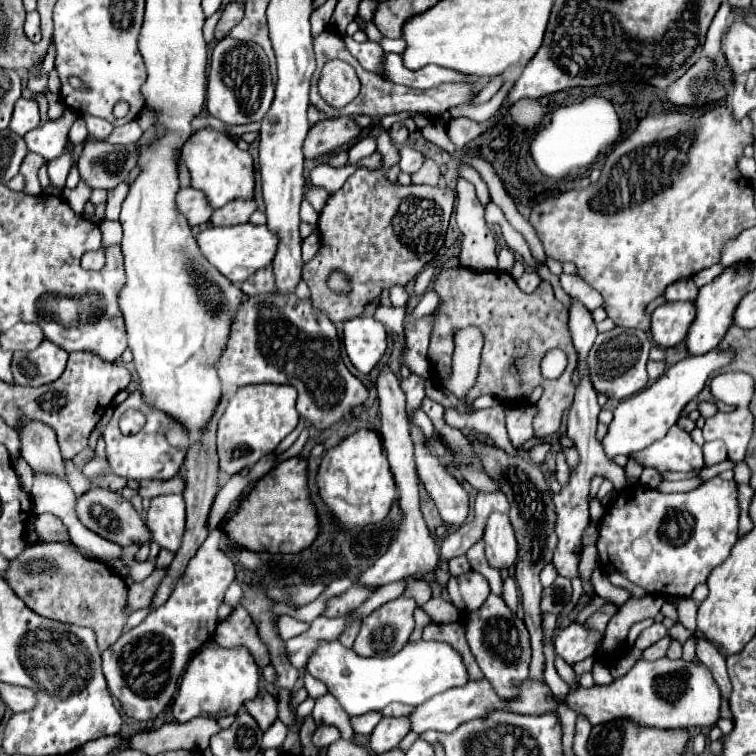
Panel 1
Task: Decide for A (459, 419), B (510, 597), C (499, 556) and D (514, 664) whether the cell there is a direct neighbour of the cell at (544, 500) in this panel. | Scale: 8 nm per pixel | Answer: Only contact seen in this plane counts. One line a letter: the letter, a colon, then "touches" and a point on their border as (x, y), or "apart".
A: touches (504, 451)
B: touches (516, 587)
C: touches (515, 540)
D: touches (530, 647)

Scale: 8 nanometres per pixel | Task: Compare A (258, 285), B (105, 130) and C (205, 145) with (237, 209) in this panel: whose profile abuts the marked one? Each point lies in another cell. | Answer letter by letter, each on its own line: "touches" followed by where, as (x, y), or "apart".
A: apart
B: apart
C: touches (234, 199)

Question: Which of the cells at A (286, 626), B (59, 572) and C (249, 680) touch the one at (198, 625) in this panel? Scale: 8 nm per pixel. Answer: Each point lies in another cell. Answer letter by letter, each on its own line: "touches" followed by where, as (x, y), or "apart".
A: apart
B: touches (113, 644)
C: touches (180, 678)

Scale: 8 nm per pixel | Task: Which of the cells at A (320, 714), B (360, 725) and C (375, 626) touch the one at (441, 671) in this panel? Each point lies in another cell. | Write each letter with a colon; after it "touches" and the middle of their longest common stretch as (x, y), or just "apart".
A: touches (339, 704)
B: touches (366, 713)
C: touches (378, 655)

